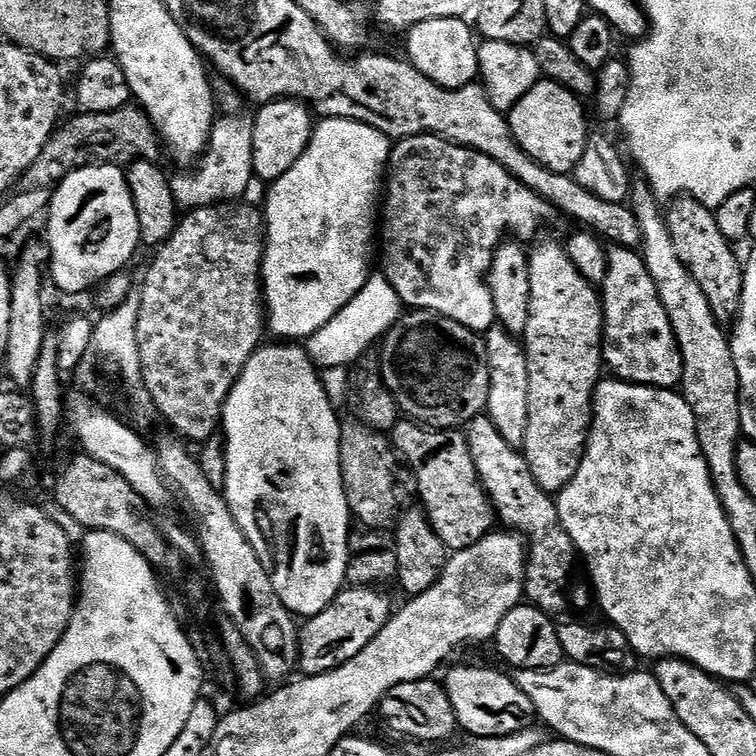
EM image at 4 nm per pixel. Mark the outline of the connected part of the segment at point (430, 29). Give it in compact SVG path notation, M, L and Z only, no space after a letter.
M438 18L437 20L418 22L412 28L407 29L407 36L407 59L419 72L426 74L426 78L430 78L438 86L461 88L473 83L477 77L476 49L478 40L467 19Z

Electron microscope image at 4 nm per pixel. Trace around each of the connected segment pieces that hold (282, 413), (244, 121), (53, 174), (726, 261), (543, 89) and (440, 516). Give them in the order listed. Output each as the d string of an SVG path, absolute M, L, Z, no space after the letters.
M265 343L263 346L257 348L256 353L247 360L244 364L244 369L242 370L240 376L234 382L232 389L230 390L228 396L224 400L224 412L222 415L222 439L224 441L224 454L226 458L226 476L224 478L224 501L230 506L230 510L234 516L234 522L238 524L242 534L246 536L250 542L250 546L254 548L254 554L258 556L262 562L262 566L268 571L268 577L270 582L274 586L274 590L278 594L278 598L283 602L285 608L292 613L293 617L296 618L307 618L309 616L317 616L322 614L322 610L326 610L326 606L330 606L330 602L334 602L334 598L346 584L346 566L348 565L348 557L350 555L350 531L348 532L348 527L353 527L354 521L352 519L352 513L348 509L348 503L346 502L346 490L344 489L344 483L342 482L342 466L340 465L340 429L342 427L342 420L336 417L336 412L334 409L334 404L327 400L326 392L323 389L323 382L321 380L321 373L318 371L315 364L313 364L312 359L308 356L307 351L303 347L300 348L296 344L268 344Z
M224 114L212 125L212 133L208 139L208 147L199 157L200 168L180 170L180 173L170 180L172 198L177 209L195 210L197 208L211 208L225 202L236 202L251 184L254 184L252 170L252 120L236 114Z
M125 106L118 110L103 112L102 114L90 114L86 112L76 114L73 120L66 120L53 131L52 139L44 147L44 153L40 155L40 159L35 160L32 167L24 173L22 184L25 189L51 189L53 186L59 184L69 172L76 172L80 168L88 168L91 164L115 164L120 166L125 162L134 160L148 160L152 162L157 159L156 155L161 155L162 145L155 130L152 129L152 124L149 123L147 116L144 115L139 107Z
M677 196L667 205L664 224L669 230L678 262L682 262L682 266L708 299L713 315L720 322L735 321L739 311L740 291L744 286L742 260L732 253L733 245L718 230L715 211L692 196Z
M541 78L507 113L508 129L522 151L552 172L573 173L590 139L581 97L561 84Z
M412 426L408 432L408 448L417 464L416 488L420 491L419 503L438 538L448 550L470 547L489 532L497 523L495 511L486 490L468 456L468 437L460 430L433 430Z

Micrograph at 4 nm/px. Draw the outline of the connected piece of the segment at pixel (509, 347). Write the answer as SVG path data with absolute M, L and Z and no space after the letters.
M493 326L483 333L482 351L488 360L490 392L486 415L506 438L517 446L524 443L524 427L528 417L528 363L524 357L524 345L505 328Z

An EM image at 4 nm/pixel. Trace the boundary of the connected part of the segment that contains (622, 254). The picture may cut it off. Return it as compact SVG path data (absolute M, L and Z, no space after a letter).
M615 246L607 249L598 297L602 309L602 360L607 371L609 368L615 379L625 380L628 384L679 389L682 354L639 251Z

